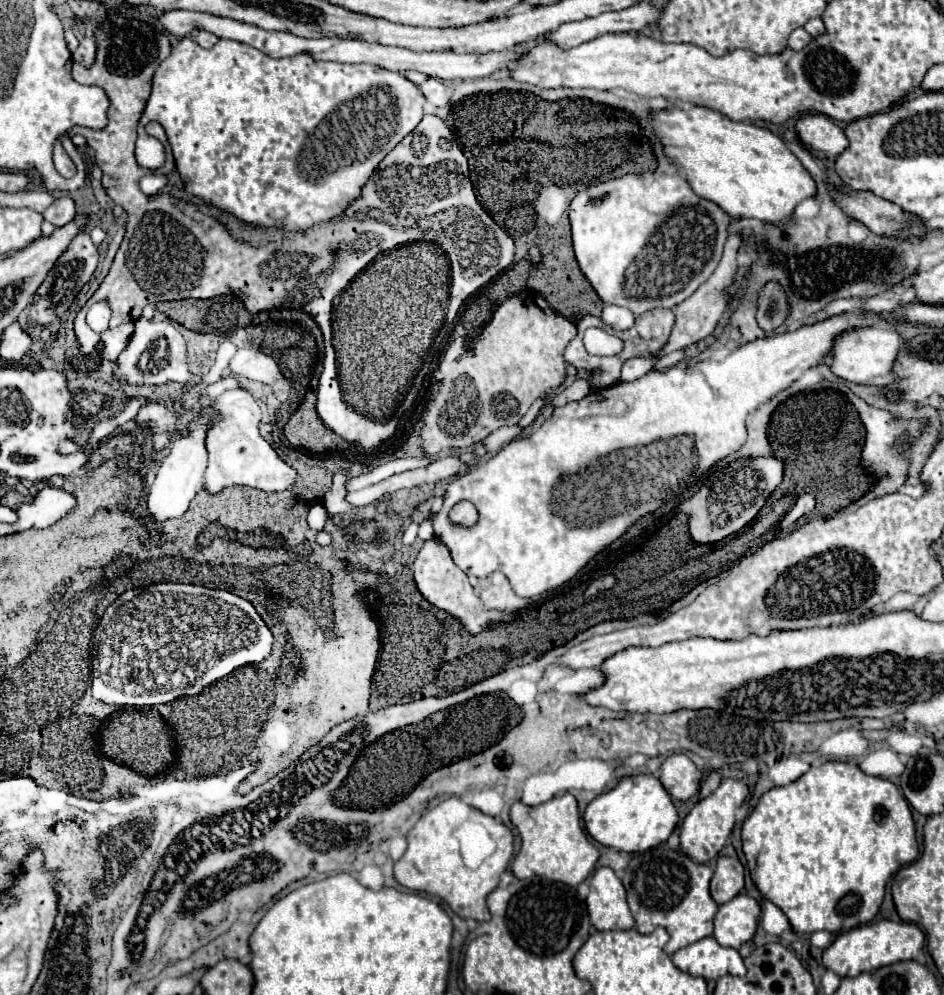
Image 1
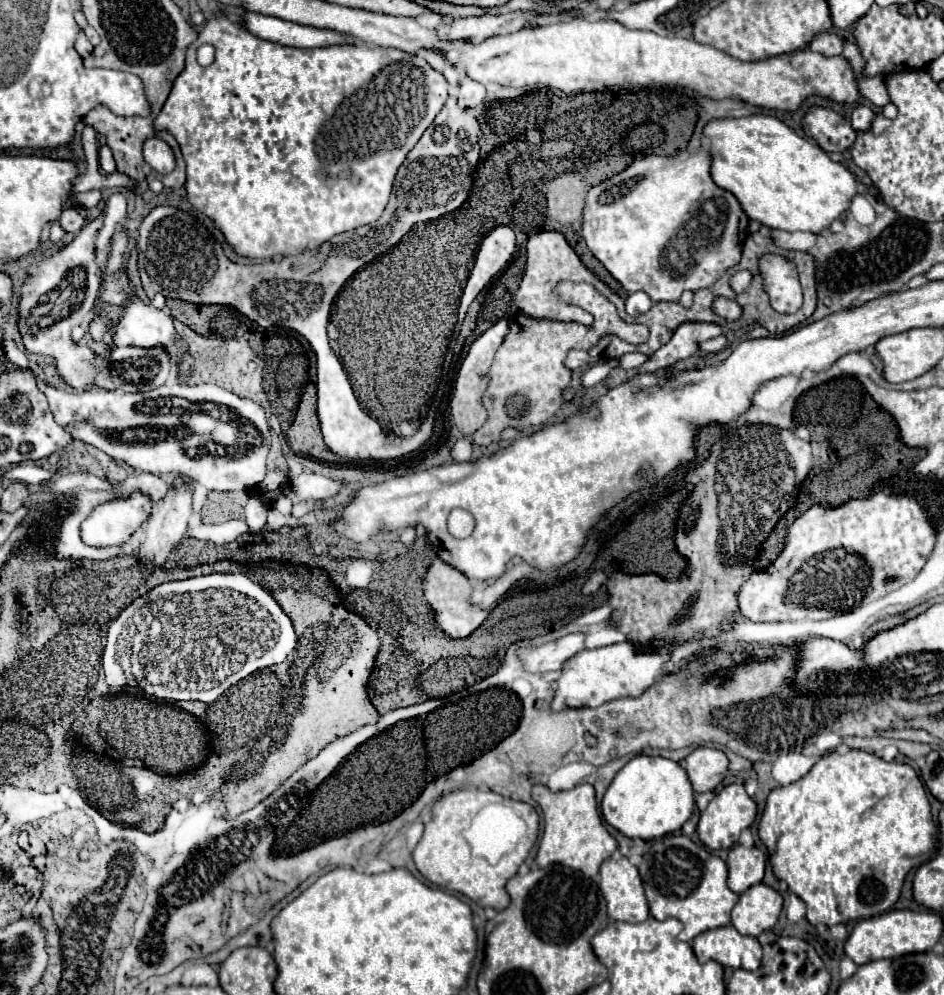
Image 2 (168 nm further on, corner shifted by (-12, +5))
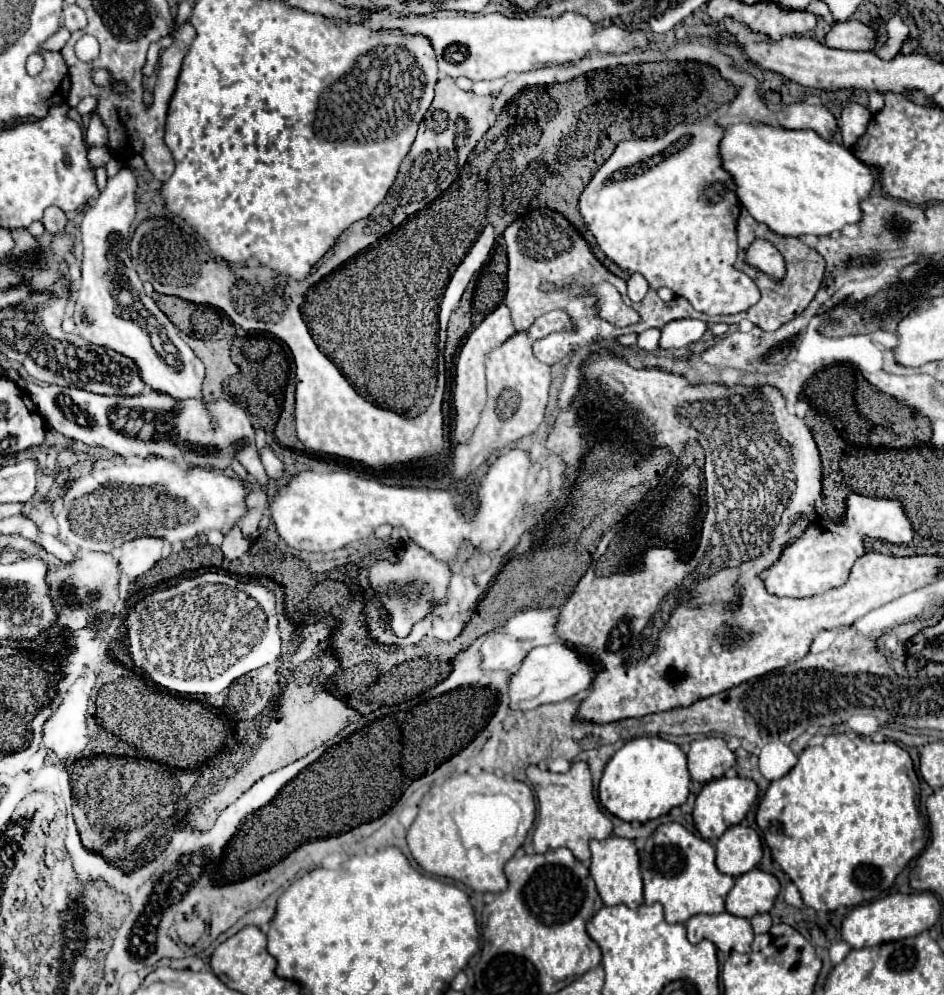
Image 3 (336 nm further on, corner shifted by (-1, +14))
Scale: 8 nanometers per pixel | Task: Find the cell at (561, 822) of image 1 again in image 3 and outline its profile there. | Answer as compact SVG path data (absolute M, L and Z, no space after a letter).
M574 762L570 766L568 772L564 774L556 774L550 770L542 770L538 766L528 766L526 770L528 780L532 782L538 802L540 802L540 810L538 810L538 824L532 836L534 848L538 854L544 854L548 850L556 850L556 848L570 848L572 854L580 860L580 862L588 862L590 860L590 848L588 842L592 838L596 840L604 840L612 834L612 822L610 818L600 810L596 798L594 798L594 788L592 788L592 774L588 768L588 762Z

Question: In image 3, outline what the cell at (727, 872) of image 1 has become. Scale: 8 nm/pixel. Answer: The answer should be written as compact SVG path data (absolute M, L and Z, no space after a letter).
M730 826L716 842L716 866L720 872L738 878L762 860L762 842L754 828Z

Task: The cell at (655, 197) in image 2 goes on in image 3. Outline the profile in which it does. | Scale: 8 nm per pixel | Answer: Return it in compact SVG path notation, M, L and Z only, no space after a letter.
M698 120L692 124L682 122L656 140L624 140L600 166L580 196L580 214L610 260L620 268L640 272L654 290L662 286L670 288L676 296L686 298L698 312L708 316L738 314L760 300L756 284L734 268L740 202L736 182L730 172L724 170L718 154L724 132L726 128L714 120Z

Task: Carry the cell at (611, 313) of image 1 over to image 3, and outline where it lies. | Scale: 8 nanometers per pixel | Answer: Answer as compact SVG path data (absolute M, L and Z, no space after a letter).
M632 274L630 276L630 280L628 280L628 296L630 296L632 302L640 302L646 296L648 288L650 286L648 286L648 282L646 282L646 278L642 274Z

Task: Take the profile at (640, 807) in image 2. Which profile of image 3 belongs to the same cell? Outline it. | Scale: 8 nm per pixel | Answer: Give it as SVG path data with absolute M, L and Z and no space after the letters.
M642 736L626 742L604 768L598 786L602 806L626 822L648 822L682 806L690 794L690 774L686 754L678 744L660 736Z

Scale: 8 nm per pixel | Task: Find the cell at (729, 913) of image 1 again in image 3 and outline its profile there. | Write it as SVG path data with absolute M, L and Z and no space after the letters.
M754 868L736 878L734 888L726 896L726 910L742 918L752 918L754 914L770 912L778 892L778 878Z

